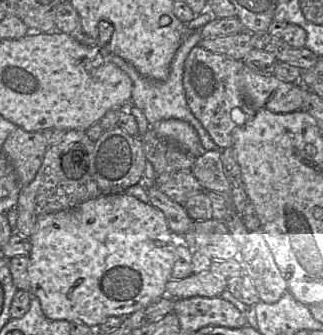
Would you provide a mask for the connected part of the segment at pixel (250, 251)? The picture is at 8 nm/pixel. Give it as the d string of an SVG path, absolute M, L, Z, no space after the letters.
M261 229L249 230L238 256L243 271L251 278L261 301L275 303L288 291Z

